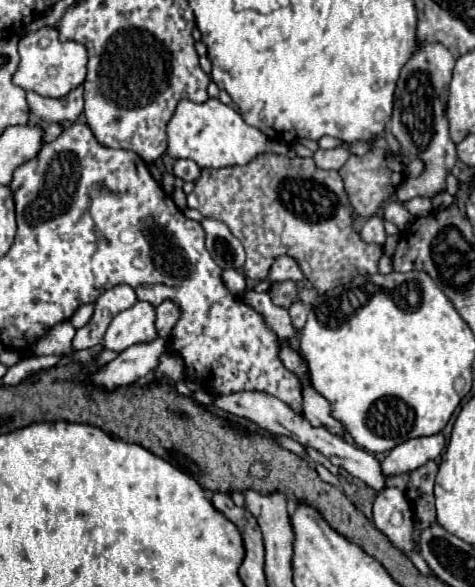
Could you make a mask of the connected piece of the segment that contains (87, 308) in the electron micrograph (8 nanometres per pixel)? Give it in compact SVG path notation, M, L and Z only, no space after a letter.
M87 303L87 305L81 305L77 311L75 311L75 315L69 319L71 321L71 325L75 327L75 329L79 329L79 327L83 327L89 319L91 319L91 313L93 313L93 303Z

